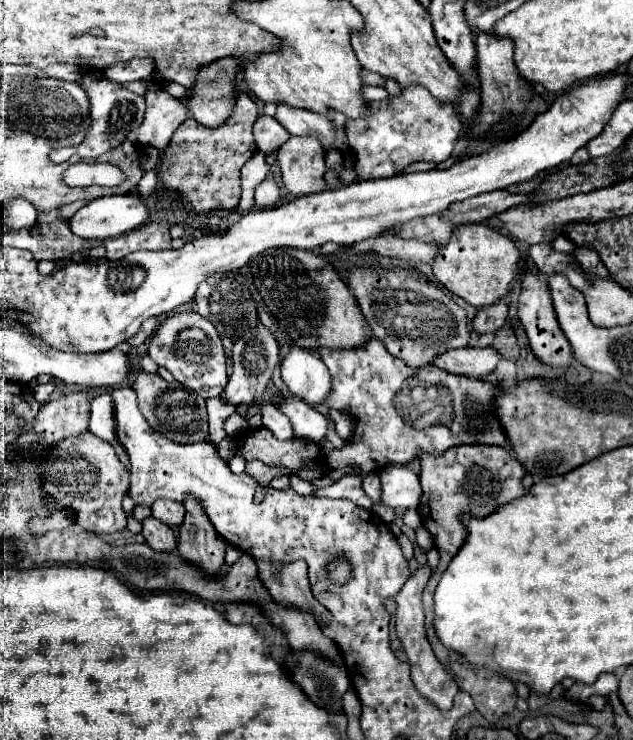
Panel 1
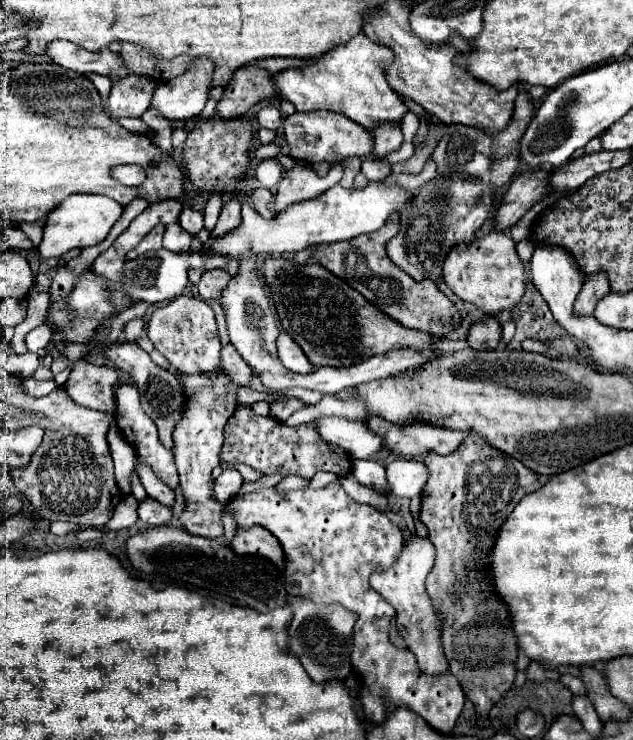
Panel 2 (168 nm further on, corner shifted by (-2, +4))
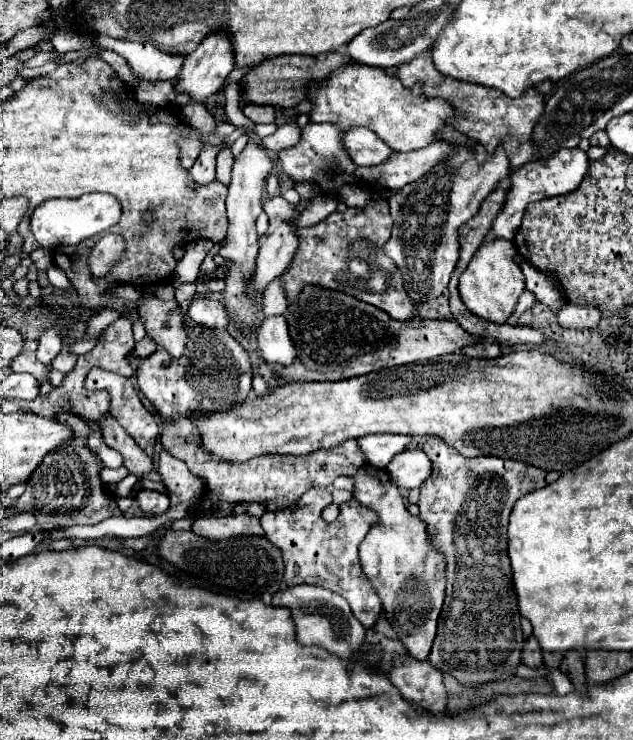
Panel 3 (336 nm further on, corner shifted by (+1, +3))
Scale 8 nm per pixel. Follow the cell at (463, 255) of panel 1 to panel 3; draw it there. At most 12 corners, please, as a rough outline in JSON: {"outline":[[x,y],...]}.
{"outline":[[490,239],[460,275],[480,319],[506,323],[524,293],[512,241]]}

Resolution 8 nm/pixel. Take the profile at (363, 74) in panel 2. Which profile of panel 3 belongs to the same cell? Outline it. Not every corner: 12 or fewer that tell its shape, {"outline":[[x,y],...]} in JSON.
{"outline":[[360,63],[312,85],[314,123],[368,127],[396,151],[456,115],[420,83]]}

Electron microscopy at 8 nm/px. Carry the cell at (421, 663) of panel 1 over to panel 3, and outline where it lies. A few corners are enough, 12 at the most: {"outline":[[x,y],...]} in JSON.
{"outline":[[384,469],[352,497],[378,515],[364,573],[408,653],[426,661],[444,603],[444,555]]}

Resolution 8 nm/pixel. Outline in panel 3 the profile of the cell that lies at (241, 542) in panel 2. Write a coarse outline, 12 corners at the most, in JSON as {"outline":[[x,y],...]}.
{"outline":[[196,517],[192,531],[208,539],[264,535],[256,517]]}

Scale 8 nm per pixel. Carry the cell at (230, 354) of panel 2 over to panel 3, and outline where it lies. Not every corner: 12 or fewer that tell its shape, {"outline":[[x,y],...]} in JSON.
{"outline":[[212,299],[192,303],[192,321],[224,329],[230,323],[224,305]]}

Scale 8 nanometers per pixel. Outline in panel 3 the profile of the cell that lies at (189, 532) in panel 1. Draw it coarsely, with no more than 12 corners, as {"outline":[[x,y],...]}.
{"outline":[[188,329],[180,361],[158,349],[136,369],[170,421],[250,397],[252,365],[220,329]]}

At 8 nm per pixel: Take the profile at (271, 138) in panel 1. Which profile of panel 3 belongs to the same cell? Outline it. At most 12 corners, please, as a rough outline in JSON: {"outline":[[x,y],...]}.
{"outline":[[244,105],[244,115],[254,123],[274,123],[272,105]]}

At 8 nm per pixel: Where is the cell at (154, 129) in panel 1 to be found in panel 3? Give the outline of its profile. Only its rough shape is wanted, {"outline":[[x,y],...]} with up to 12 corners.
{"outline":[[226,27],[186,55],[176,93],[196,101],[222,89],[234,69]]}

